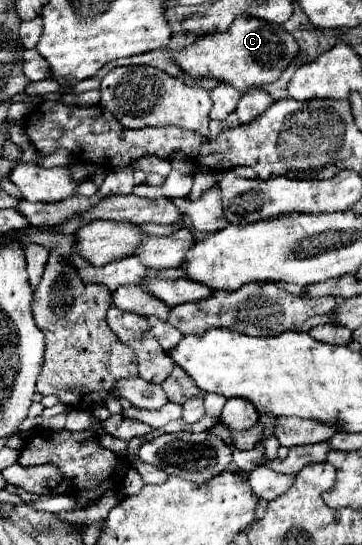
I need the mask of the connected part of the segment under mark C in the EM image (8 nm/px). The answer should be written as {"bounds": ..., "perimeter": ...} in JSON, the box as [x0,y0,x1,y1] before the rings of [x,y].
{"bounds":[171,16,299,92],"perimeter":[[[241,16],[233,20],[229,30],[201,34],[193,44],[171,52],[171,56],[173,62],[189,78],[211,76],[231,86],[237,86],[241,92],[245,92],[253,86],[257,88],[267,82],[275,82],[287,68],[287,64],[297,56],[297,52],[299,46],[295,38],[283,26],[253,16]]]}

